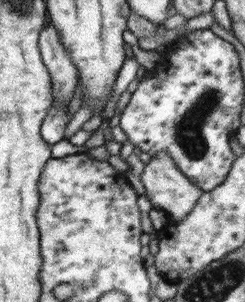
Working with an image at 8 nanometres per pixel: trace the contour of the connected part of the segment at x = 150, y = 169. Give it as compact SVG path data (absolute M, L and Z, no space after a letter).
M166 152L146 164L141 180L153 209L166 213L173 223L182 222L204 194L178 170Z

